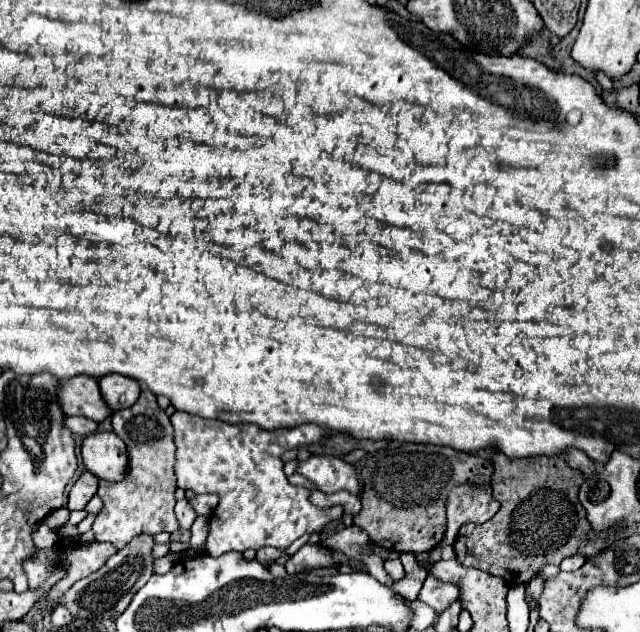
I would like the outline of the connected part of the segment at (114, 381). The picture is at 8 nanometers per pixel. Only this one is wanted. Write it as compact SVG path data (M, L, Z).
M107 374L99 380L101 392L113 410L129 408L137 402L141 394L141 386L137 380L121 376L121 374Z

